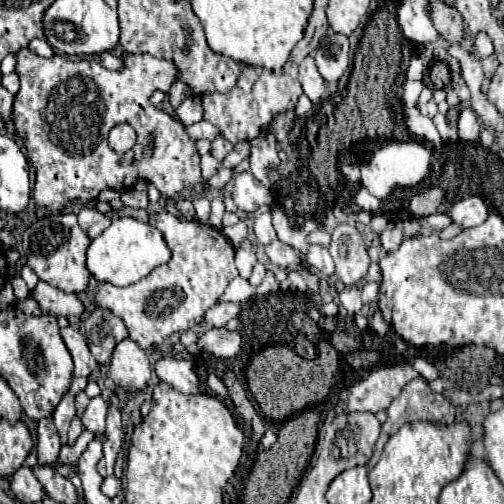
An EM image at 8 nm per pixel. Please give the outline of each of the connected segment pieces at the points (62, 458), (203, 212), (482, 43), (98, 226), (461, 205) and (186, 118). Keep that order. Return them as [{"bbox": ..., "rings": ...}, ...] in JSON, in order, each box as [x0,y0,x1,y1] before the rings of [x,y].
[{"bbox":[53,430,95,466],"rings":[[[83,430],[83,434],[77,438],[77,442],[73,444],[73,446],[63,446],[63,450],[59,452],[59,458],[55,460],[55,464],[53,466],[61,466],[61,464],[75,464],[77,462],[77,458],[79,458],[79,454],[87,448],[87,444],[91,442],[95,438],[95,434],[93,432],[89,432],[89,430]]]},{"bbox":[193,196,211,224],"rings":[[[197,196],[193,198],[193,204],[195,204],[195,210],[197,210],[197,220],[207,224],[207,218],[209,218],[209,212],[211,212],[211,204],[205,196]]]},{"bbox":[475,34,493,58],"rings":[[[477,34],[475,36],[475,56],[479,58],[487,58],[493,54],[493,44],[485,34]]]},{"bbox":[77,208,109,240],"rings":[[[81,208],[81,212],[77,214],[77,220],[79,220],[79,226],[83,228],[83,232],[93,240],[97,238],[109,224],[109,216],[101,214],[97,208]]]},{"bbox":[447,196,489,228],"rings":[[[469,196],[455,202],[447,214],[453,220],[453,224],[457,224],[459,228],[473,228],[485,222],[489,210],[479,196]]]},{"bbox":[177,96,203,126],"rings":[[[189,96],[181,102],[181,106],[177,108],[177,116],[179,120],[189,126],[195,122],[201,122],[203,118],[203,106],[201,106],[201,98],[199,96]]]}]

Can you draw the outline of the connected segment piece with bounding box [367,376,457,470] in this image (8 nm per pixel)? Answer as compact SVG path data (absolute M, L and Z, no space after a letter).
M419 376L419 378L413 378L411 382L405 384L401 394L387 408L387 414L389 414L389 418L385 422L385 428L381 428L381 436L375 444L373 456L367 462L369 470L375 466L385 442L389 440L389 436L395 430L399 430L399 426L413 422L413 420L453 422L455 414L457 414L457 406L449 398L445 398L443 394L433 392L429 388L429 382L423 376Z

